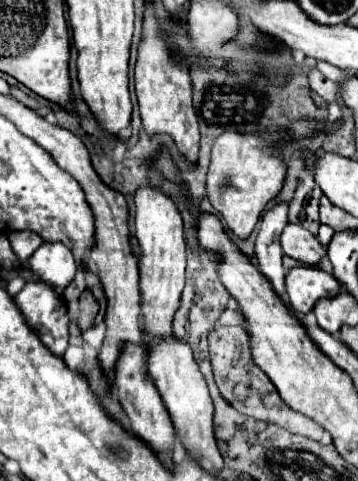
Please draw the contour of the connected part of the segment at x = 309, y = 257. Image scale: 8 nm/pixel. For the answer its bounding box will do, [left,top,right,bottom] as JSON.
[281,222,325,264]

